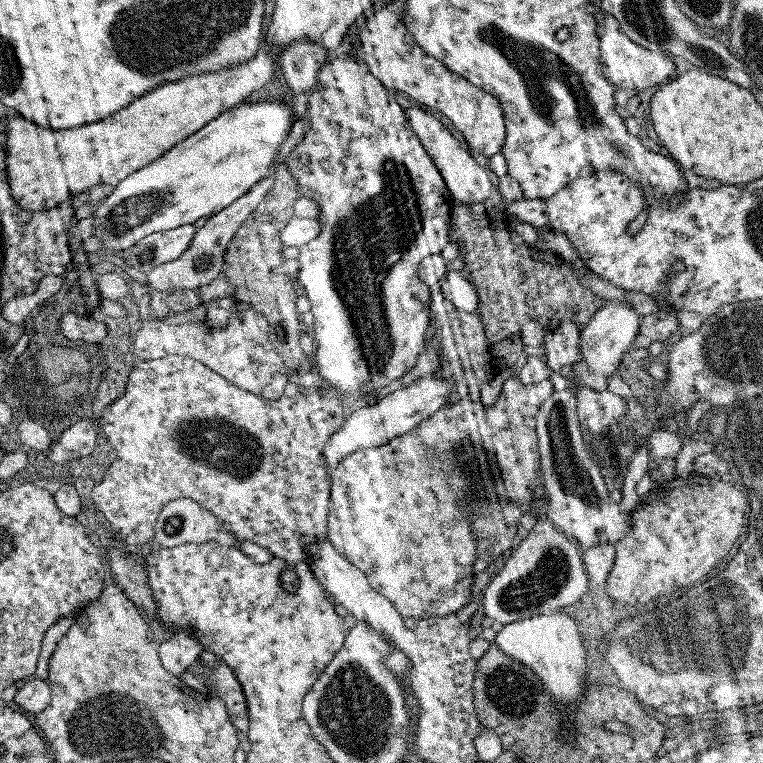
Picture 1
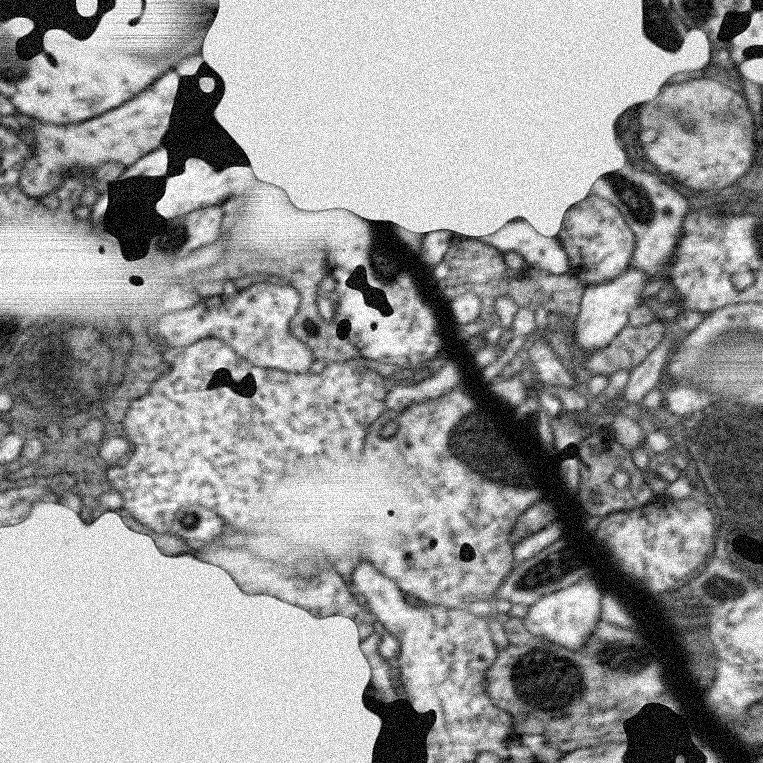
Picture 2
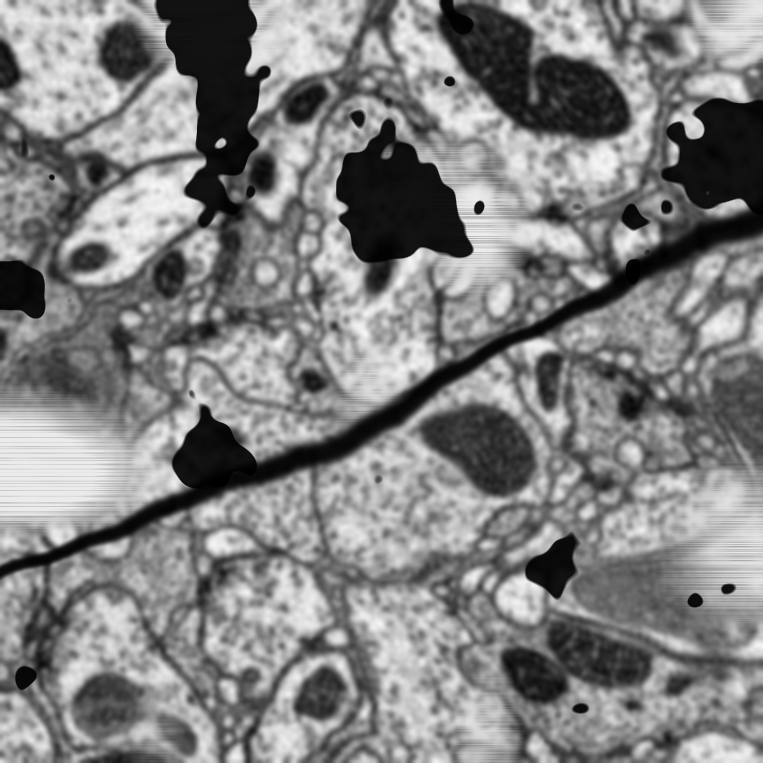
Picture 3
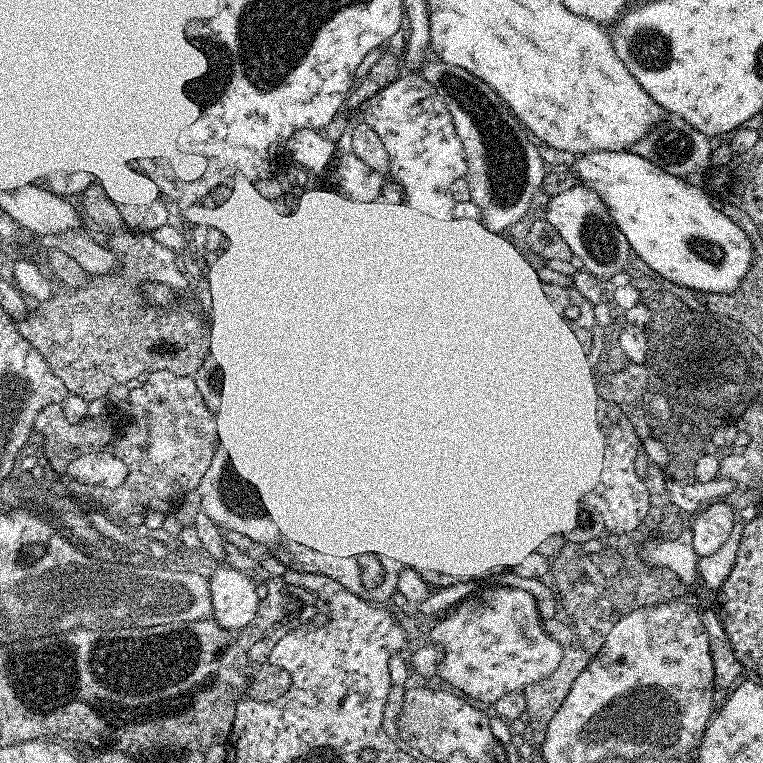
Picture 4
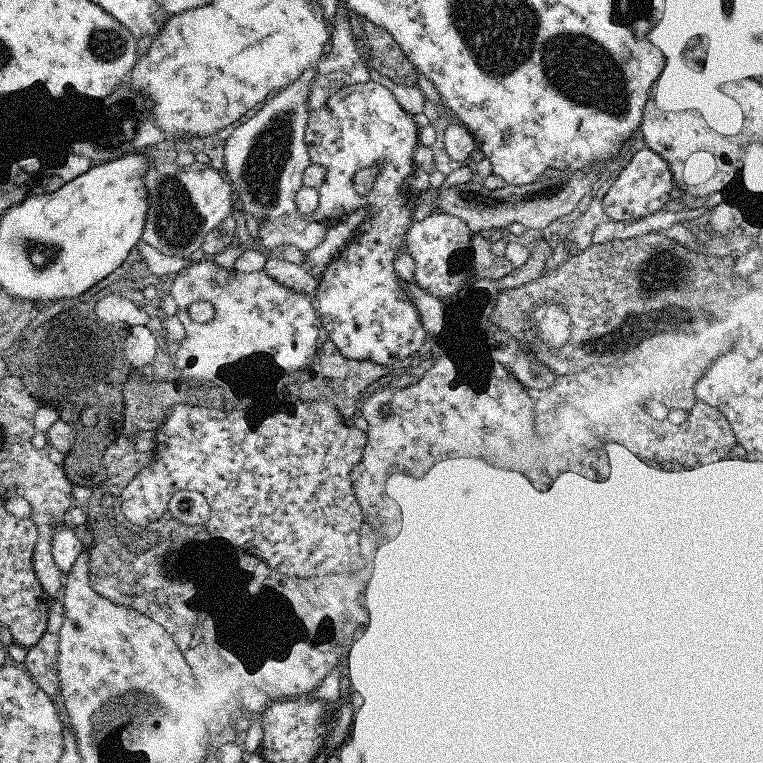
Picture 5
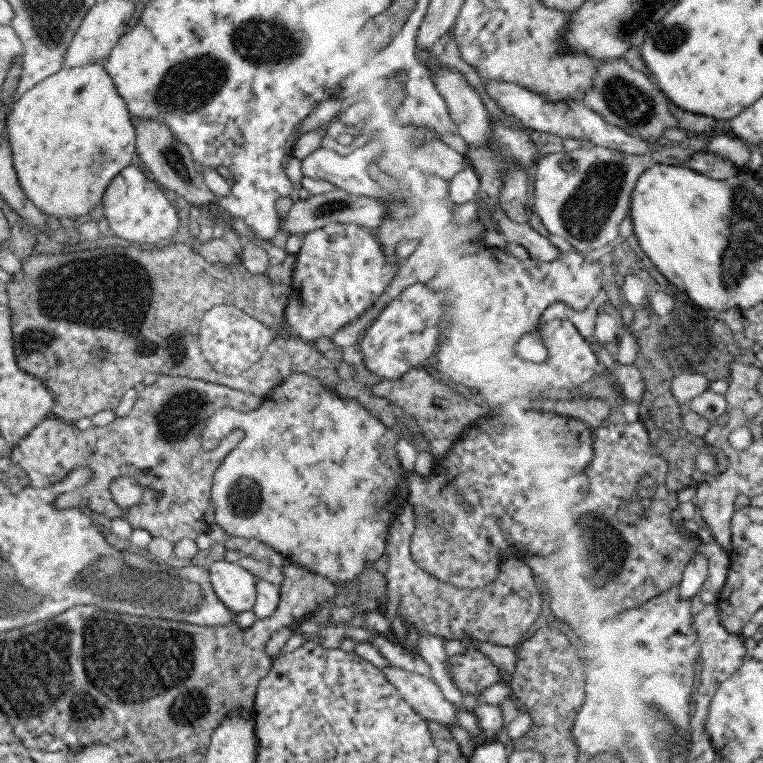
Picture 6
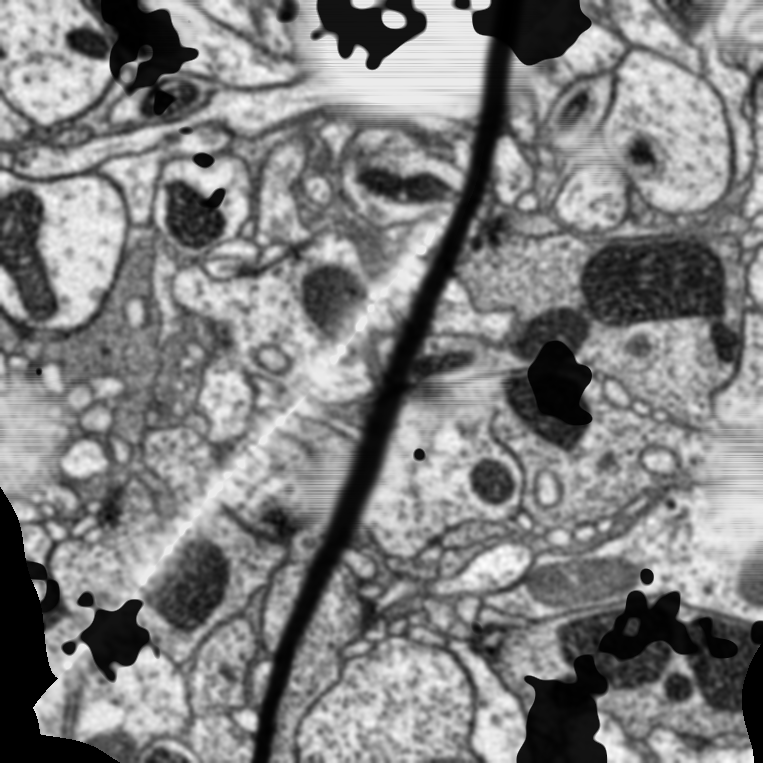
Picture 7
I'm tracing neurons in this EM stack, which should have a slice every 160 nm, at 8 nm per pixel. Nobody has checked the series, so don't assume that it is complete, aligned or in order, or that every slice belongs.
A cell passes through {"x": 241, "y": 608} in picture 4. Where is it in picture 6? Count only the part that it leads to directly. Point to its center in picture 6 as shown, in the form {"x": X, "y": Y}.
{"x": 238, "y": 588}

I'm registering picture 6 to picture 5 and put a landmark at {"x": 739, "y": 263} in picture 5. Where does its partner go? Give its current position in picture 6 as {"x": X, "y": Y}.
{"x": 35, "y": 277}

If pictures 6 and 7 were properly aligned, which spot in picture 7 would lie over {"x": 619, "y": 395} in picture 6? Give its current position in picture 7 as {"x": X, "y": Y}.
{"x": 166, "y": 404}

